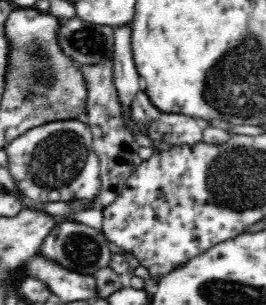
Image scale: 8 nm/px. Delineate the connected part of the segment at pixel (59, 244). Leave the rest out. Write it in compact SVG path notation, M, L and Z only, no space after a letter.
M62 222L53 228L39 248L46 258L58 262L64 268L82 275L94 276L100 269L108 267L113 252L108 248L103 233L80 222Z

